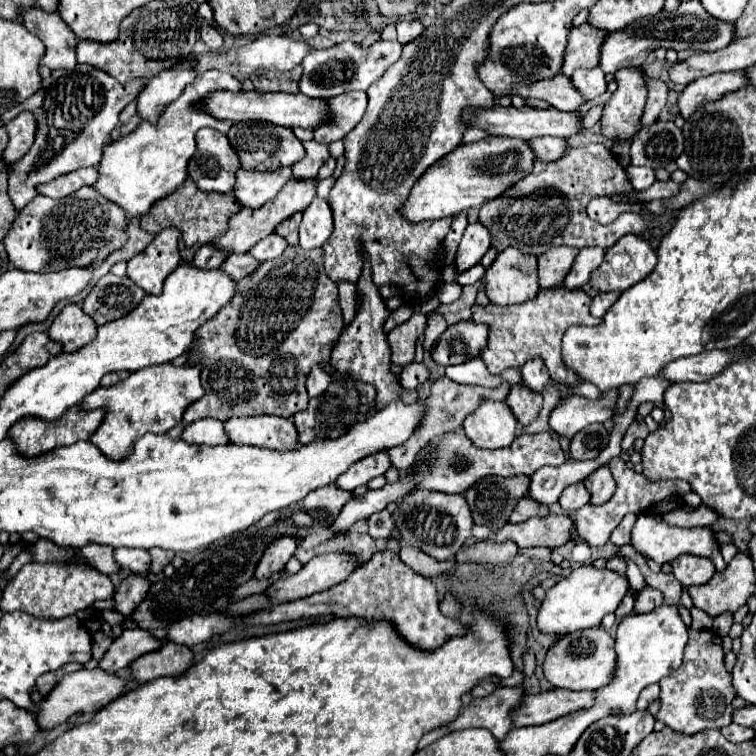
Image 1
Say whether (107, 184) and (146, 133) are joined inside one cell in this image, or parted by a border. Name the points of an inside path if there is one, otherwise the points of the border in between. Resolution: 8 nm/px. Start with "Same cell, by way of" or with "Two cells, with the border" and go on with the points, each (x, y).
Same cell, by way of (119, 155)

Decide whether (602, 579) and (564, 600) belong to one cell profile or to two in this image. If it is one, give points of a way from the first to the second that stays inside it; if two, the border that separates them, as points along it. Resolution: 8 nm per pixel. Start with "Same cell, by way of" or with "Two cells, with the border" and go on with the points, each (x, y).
Same cell, by way of (581, 582)

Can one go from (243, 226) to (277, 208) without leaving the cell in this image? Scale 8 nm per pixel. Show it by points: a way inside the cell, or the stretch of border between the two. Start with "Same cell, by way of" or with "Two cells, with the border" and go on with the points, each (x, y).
Same cell, by way of (262, 226)

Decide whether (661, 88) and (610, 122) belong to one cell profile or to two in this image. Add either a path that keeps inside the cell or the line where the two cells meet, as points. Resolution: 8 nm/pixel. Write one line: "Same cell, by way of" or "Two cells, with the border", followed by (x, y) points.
Two cells, with the border (640, 127), (640, 121), (643, 115), (643, 110), (648, 98), (645, 74)

